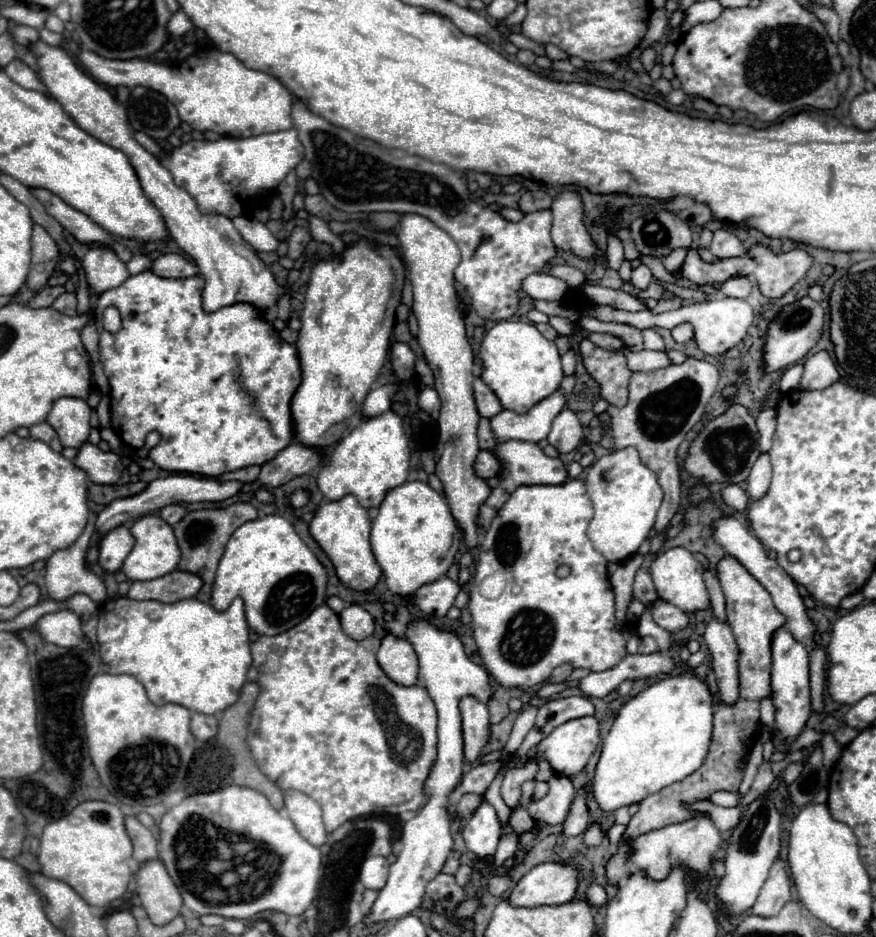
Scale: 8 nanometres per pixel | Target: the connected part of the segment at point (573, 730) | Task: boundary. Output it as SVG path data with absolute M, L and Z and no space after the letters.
M584 716L568 720L562 726L558 726L536 748L528 752L528 758L536 760L540 750L550 762L554 772L572 778L584 770L598 742L600 742L598 720L594 716Z

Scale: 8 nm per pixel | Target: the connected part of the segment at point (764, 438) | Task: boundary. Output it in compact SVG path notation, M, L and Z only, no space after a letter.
M762 410L756 424L760 432L760 450L768 452L772 448L772 436L776 430L776 410Z

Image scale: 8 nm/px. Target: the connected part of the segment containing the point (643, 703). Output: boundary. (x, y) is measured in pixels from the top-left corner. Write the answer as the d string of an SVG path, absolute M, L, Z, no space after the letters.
M690 672L658 680L652 686L648 686L644 692L640 692L636 698L626 702L618 712L612 730L604 738L602 754L596 766L592 792L598 806L604 812L612 812L626 804L638 804L646 796L674 782L680 782L692 772L696 772L708 754L712 738L712 720L714 720L714 696L708 684Z

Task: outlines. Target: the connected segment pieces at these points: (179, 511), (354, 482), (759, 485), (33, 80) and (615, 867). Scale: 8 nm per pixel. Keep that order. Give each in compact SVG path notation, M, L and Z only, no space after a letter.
M170 504L170 506L164 506L164 508L160 510L160 518L162 518L164 522L168 522L170 526L178 524L184 514L186 514L186 510L184 510L180 504Z
M388 410L362 422L328 452L318 470L318 490L328 500L340 500L346 494L354 494L364 508L374 508L382 504L390 490L406 482L408 468L410 448L402 428L402 418L394 410Z
M762 454L756 460L756 464L754 464L754 468L746 480L746 492L750 494L750 498L752 500L764 498L768 488L770 488L770 480L772 480L772 466L768 460L768 454Z
M12 60L6 68L4 68L4 72L16 82L16 84L20 84L22 88L28 88L28 90L38 90L38 92L44 92L44 94L48 94L46 92L46 88L44 88L44 84L36 78L36 72L30 68L30 66L26 66L22 60Z
M620 844L620 850L610 858L610 862L606 866L606 876L608 876L610 882L618 884L622 878L628 876L626 858L628 858L628 846L626 844Z

